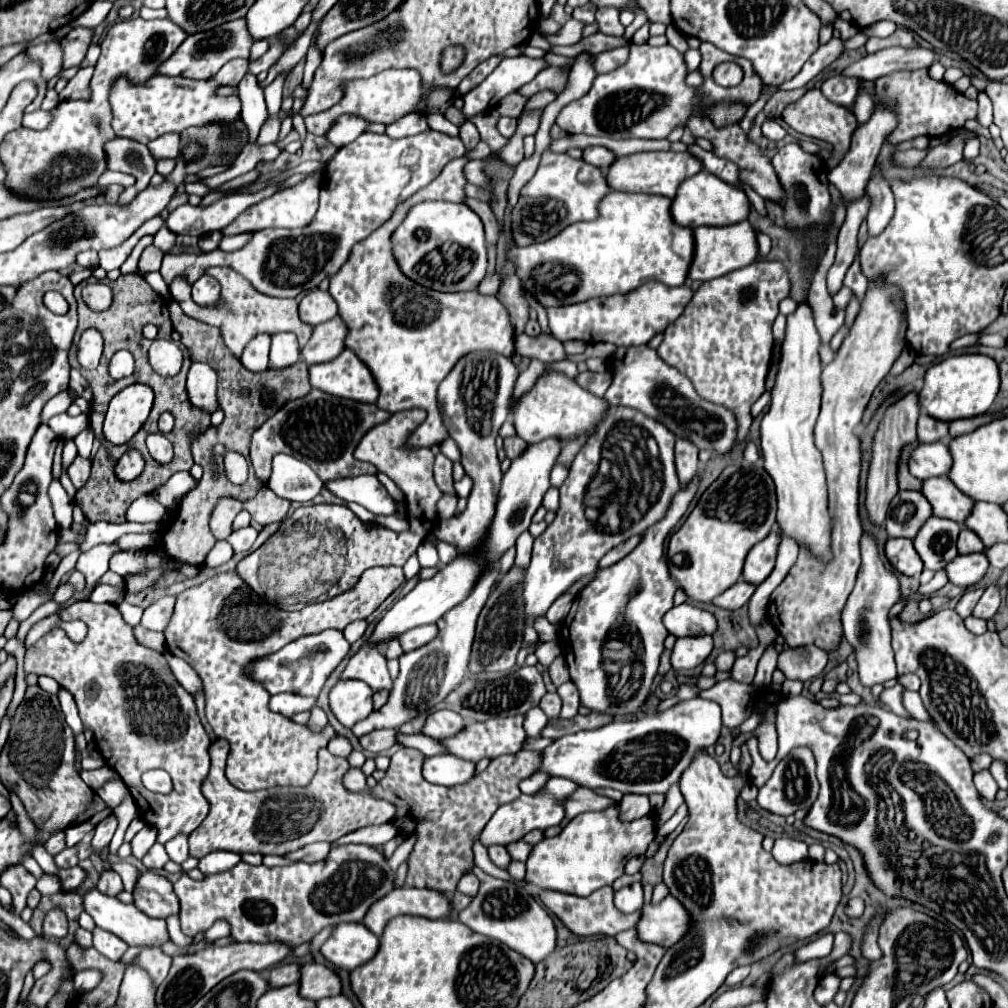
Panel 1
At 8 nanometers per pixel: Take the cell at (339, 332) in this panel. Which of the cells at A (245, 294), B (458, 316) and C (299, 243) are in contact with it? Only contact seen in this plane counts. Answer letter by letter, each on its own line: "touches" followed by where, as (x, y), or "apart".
A: touches (309, 338)
B: touches (346, 329)
C: apart

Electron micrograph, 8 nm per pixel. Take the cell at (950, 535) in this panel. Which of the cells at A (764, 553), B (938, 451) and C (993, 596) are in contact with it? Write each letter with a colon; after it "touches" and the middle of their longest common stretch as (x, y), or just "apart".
A: apart
B: apart
C: apart

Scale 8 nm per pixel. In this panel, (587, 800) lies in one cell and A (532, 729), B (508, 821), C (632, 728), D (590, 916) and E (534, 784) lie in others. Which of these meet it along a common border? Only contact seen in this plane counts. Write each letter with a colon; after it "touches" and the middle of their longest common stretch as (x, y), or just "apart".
A: apart
B: touches (564, 800)
C: touches (585, 787)
D: apart
E: apart

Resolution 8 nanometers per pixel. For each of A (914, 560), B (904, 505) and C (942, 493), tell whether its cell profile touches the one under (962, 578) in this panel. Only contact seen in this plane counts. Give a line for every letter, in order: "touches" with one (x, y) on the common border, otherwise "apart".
A: apart
B: apart
C: apart

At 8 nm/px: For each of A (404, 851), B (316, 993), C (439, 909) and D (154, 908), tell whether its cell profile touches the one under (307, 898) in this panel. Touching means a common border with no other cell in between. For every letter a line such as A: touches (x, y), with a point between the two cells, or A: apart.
A: touches (390, 866)
B: apart
C: touches (376, 901)
D: touches (177, 897)

